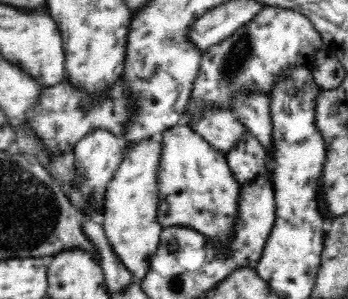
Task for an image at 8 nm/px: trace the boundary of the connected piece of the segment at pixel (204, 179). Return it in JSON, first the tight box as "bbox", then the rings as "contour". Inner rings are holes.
{"bbox":[156,123,241,244],"contour":[[[181,123],[160,134],[160,160],[156,175],[158,220],[163,228],[189,226],[221,244],[228,244],[238,212],[241,184],[231,172],[226,152],[215,149],[207,140]]]}

